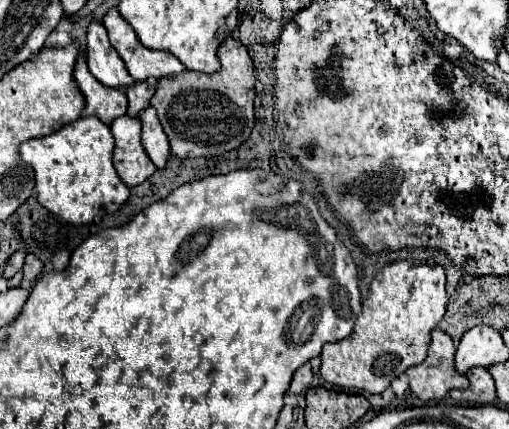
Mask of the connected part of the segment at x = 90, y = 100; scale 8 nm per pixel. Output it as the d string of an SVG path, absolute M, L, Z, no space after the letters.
M78 54L76 66L74 66L74 80L84 96L84 110L81 116L98 116L104 124L110 124L114 118L126 114L126 94L122 90L114 90L108 86L102 86L86 66L84 54Z

